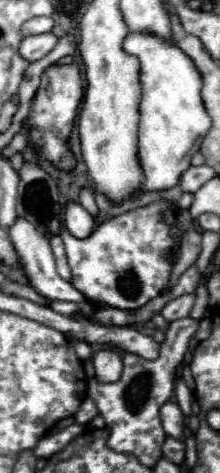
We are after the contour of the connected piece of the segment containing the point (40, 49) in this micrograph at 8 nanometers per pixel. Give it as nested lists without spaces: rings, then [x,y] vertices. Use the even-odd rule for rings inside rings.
[[[47,32],[47,34],[37,34],[37,36],[27,36],[23,38],[21,42],[21,56],[27,58],[29,62],[35,62],[35,60],[41,60],[43,56],[47,56],[55,44],[57,44],[57,36],[53,32]]]

